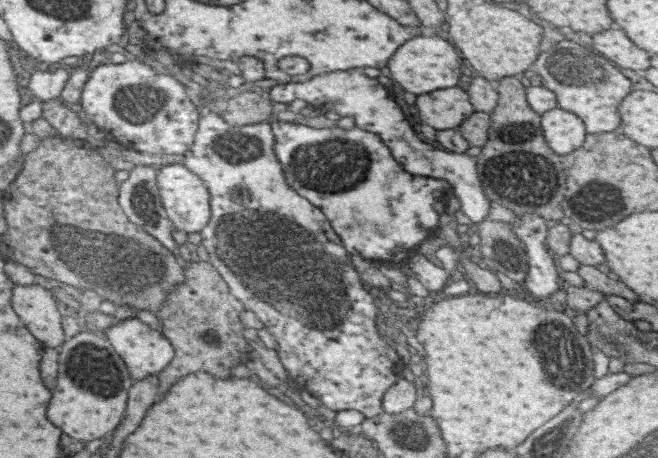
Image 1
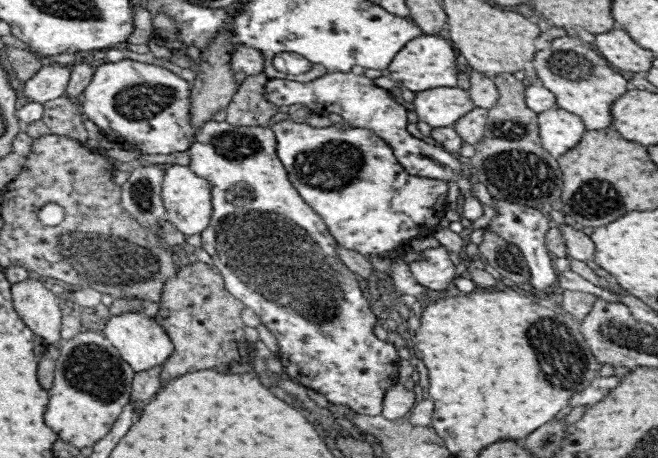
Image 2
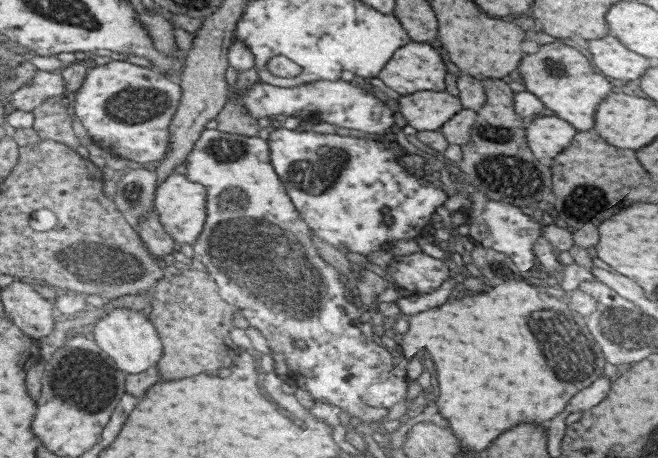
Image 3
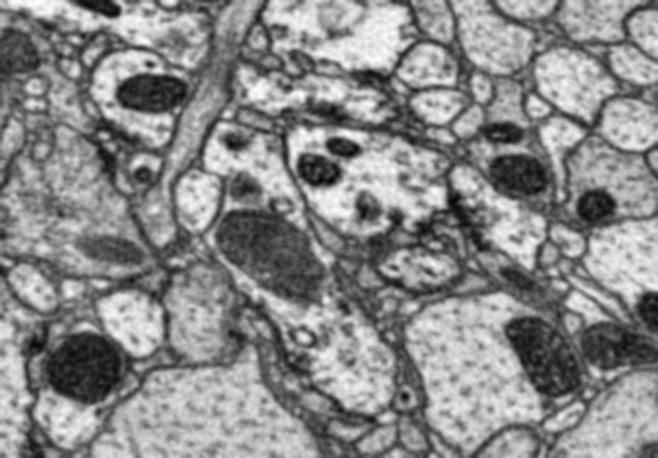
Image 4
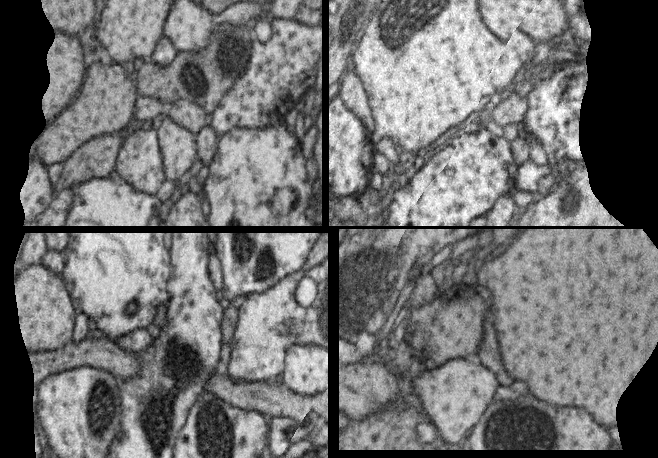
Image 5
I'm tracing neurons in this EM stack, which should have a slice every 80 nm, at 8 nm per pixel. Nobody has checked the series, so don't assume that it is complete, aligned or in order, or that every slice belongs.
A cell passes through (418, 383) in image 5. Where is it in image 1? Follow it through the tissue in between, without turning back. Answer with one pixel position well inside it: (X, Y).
(145, 350)

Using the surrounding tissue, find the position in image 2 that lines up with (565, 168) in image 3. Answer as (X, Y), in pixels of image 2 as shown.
(574, 162)

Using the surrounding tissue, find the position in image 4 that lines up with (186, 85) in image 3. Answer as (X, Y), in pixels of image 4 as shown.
(200, 74)

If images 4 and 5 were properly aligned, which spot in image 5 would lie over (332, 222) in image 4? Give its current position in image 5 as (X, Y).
(315, 238)

